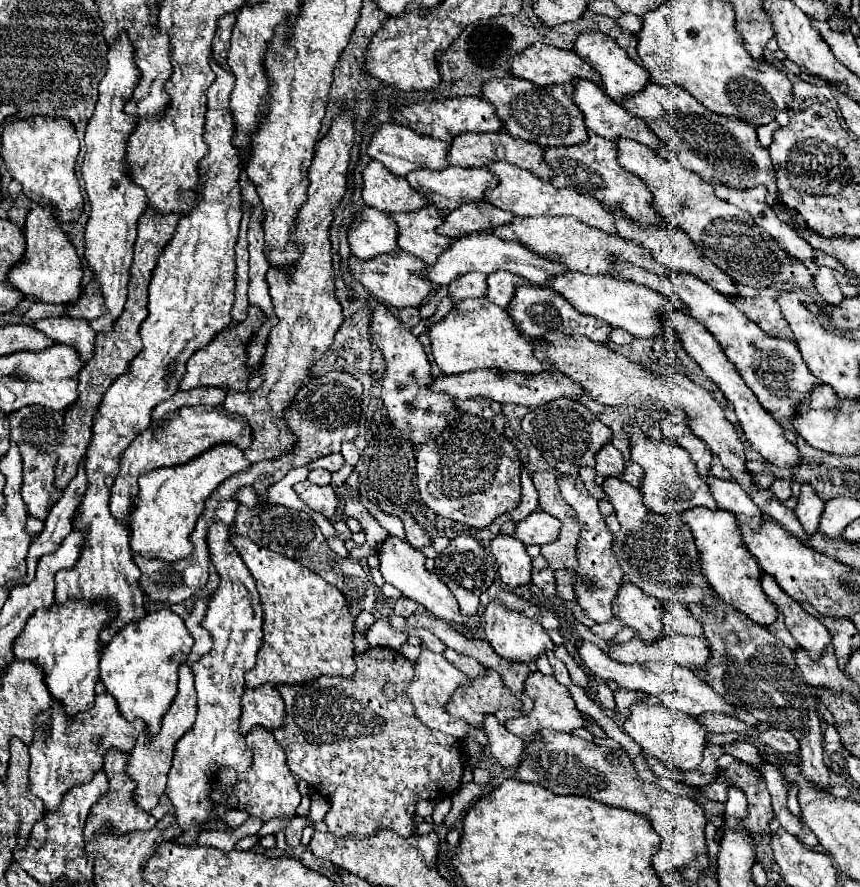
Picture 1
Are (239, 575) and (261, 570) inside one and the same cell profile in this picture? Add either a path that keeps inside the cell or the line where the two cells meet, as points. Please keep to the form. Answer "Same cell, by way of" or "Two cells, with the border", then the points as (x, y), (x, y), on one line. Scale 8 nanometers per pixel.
Two cells, with the border (234, 533), (230, 539), (231, 544), (235, 546), (239, 556), (241, 556), (256, 581), (260, 603), (263, 607), (263, 626)

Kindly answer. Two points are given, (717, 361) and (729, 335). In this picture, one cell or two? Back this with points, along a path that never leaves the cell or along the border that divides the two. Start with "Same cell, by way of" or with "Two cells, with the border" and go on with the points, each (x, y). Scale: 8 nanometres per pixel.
Two cells, with the border (694, 318), (713, 334), (716, 341), (723, 347), (723, 352), (727, 355), (727, 358), (732, 362), (732, 365), (735, 365), (740, 377), (749, 386)

